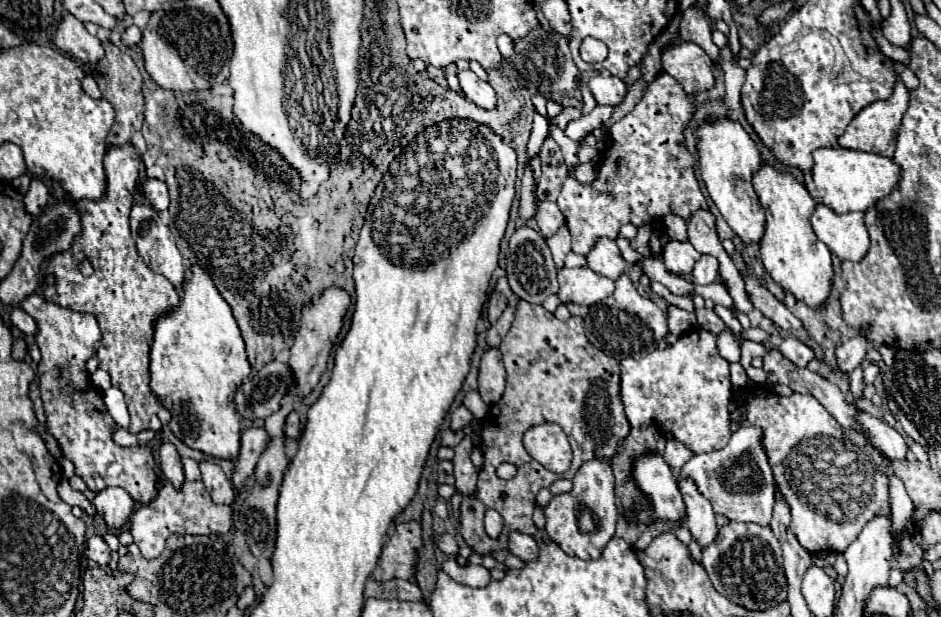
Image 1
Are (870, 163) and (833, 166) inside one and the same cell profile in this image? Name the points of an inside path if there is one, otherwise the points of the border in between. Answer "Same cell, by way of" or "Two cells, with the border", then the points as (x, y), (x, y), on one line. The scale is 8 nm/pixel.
Same cell, by way of (852, 176)

